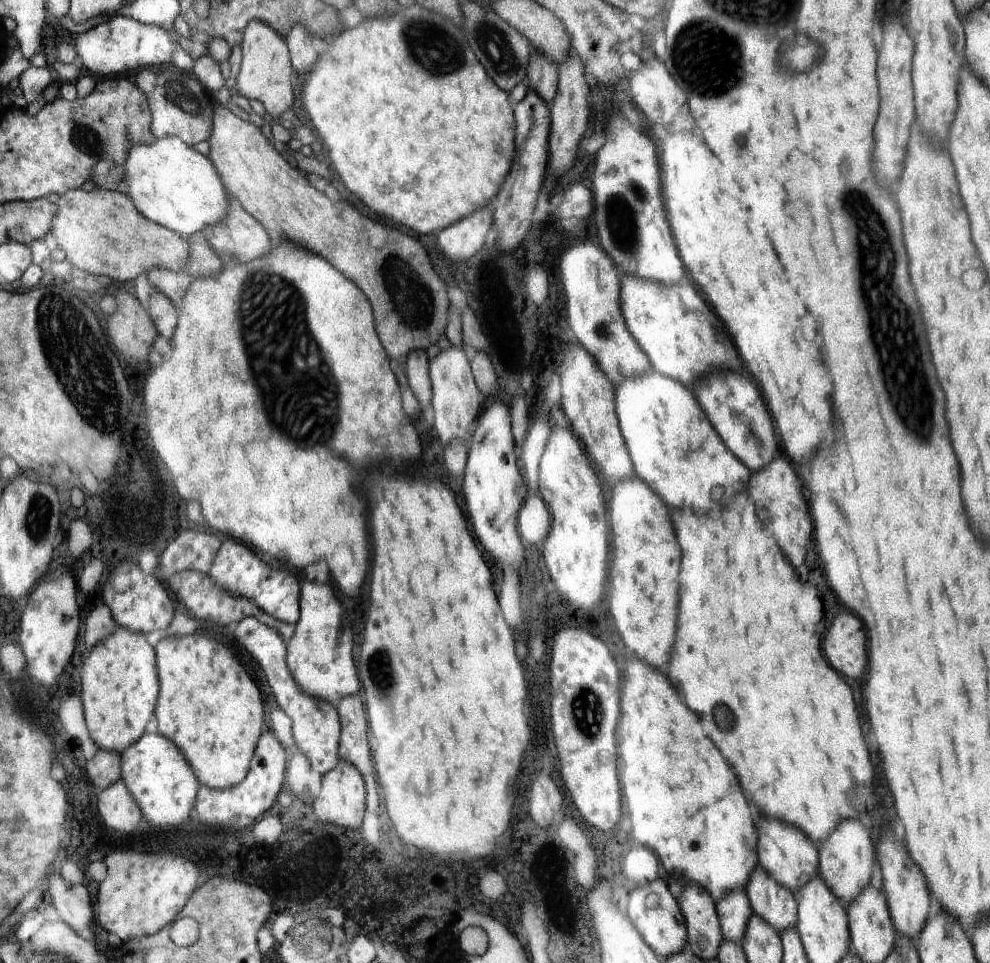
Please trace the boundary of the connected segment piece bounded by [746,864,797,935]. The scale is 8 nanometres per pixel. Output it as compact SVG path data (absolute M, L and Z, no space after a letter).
M762 866L757 867L749 880L746 888L749 903L753 914L769 923L770 926L780 935L785 930L792 929L797 923L796 894L788 888L777 883Z

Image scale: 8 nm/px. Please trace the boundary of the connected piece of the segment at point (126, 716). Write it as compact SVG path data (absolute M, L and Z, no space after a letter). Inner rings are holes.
M120 627L104 644L92 648L88 656L88 664L82 672L82 710L96 749L124 752L144 735L154 714L160 692L156 678L156 656L152 646L144 640L144 635L143 632L130 632L130 629Z

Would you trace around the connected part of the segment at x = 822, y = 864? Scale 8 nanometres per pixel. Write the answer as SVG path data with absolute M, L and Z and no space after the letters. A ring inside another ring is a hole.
M846 820L817 846L821 879L844 906L854 903L871 884L872 864L876 857L873 835L860 820Z

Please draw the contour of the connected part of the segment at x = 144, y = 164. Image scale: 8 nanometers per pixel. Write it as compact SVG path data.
M174 136L160 138L154 144L132 144L124 162L124 172L126 196L134 208L154 224L188 238L210 224L226 220L230 194L224 188L216 166L206 155Z

